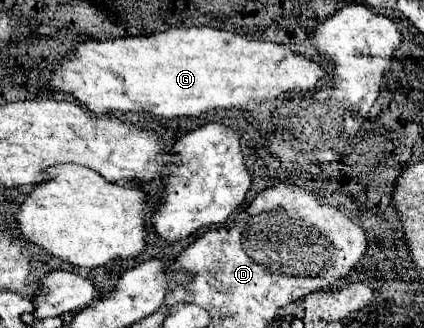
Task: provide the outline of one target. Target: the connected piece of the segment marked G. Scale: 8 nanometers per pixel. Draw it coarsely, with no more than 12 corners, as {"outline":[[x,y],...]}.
{"outline":[[218,28],[88,40],[50,88],[94,114],[194,118],[326,70]]}

